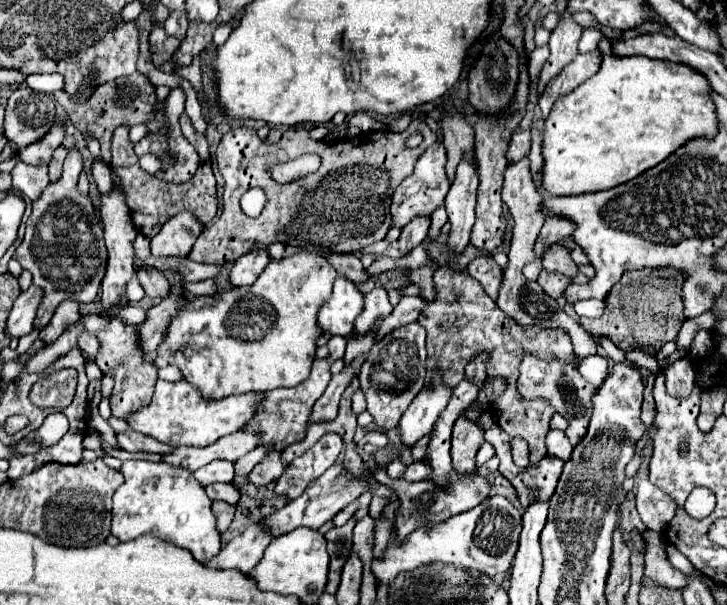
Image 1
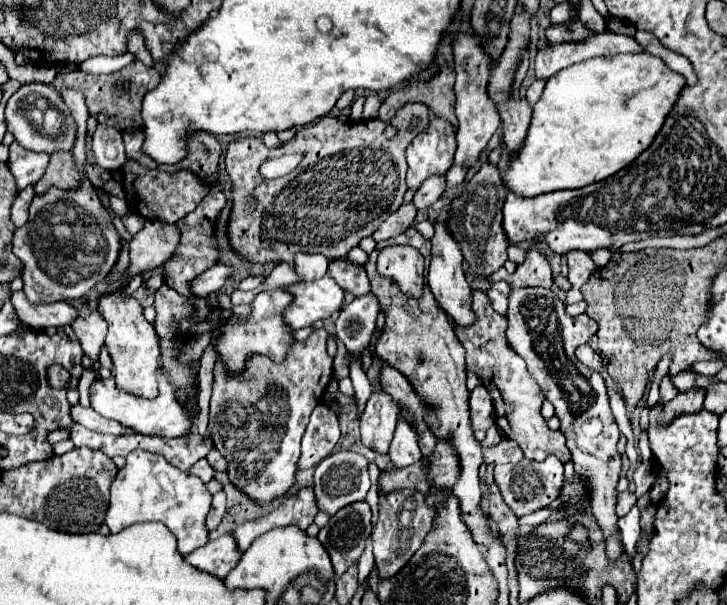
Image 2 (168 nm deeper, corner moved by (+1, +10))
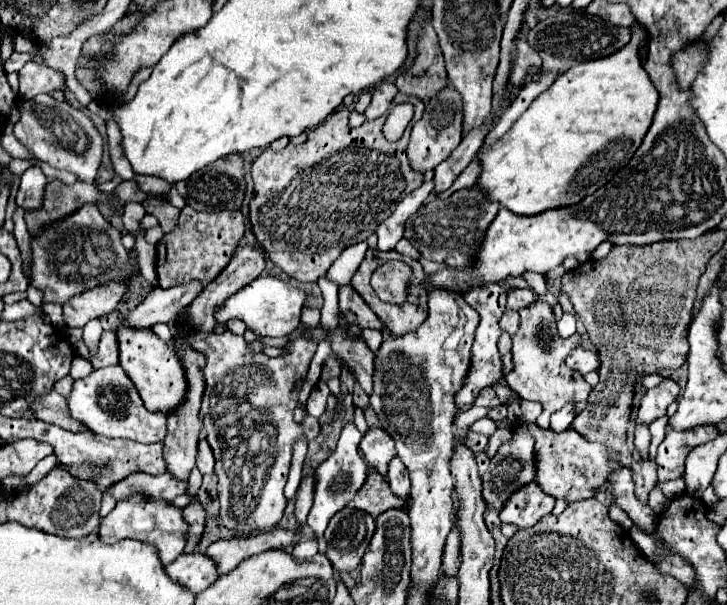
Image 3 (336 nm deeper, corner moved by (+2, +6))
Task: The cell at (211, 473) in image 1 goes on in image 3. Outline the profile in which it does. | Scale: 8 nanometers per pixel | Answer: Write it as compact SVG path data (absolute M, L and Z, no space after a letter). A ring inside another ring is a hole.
M132 474L124 478L122 482L114 484L110 494L114 496L116 502L122 498L130 496L130 490L142 490L142 494L150 494L150 498L162 498L162 500L172 500L178 494L186 492L186 482L178 482L170 474L162 476L150 476L150 474Z

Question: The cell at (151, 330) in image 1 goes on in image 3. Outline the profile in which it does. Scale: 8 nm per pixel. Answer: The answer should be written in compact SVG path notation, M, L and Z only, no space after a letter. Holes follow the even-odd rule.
M218 202L218 210L194 210L192 206L186 206L180 212L178 224L174 226L172 232L164 234L162 244L158 244L156 248L156 274L158 274L158 283L161 288L168 289L186 282L202 282L202 284L210 284L230 262L232 254L238 248L240 238L244 236L244 216L240 210L224 210L222 202Z

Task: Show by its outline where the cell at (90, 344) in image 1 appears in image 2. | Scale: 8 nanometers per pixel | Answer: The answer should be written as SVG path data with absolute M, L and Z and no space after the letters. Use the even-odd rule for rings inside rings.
M23 290L13 292L11 302L23 324L35 326L35 330L45 330L51 326L71 326L79 318L79 310L71 302L33 306L27 302Z

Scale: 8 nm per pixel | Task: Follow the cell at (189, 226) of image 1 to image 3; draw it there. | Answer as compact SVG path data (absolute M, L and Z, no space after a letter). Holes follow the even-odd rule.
M112 282L106 286L98 286L92 290L86 290L68 302L62 304L64 310L64 324L68 328L84 328L84 324L92 318L102 318L108 316L110 312L116 310L120 298L128 286L120 282Z

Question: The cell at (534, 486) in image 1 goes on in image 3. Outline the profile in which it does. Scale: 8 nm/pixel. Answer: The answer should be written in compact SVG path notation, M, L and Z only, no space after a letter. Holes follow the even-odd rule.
M538 484L522 486L518 492L510 496L504 510L500 512L500 520L508 524L516 524L518 528L534 526L542 516L550 514L554 508L554 498L544 494Z

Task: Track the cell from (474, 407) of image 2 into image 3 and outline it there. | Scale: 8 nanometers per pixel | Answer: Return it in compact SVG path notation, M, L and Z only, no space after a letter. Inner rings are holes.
M486 388L486 390L482 390L482 392L480 392L480 396L478 396L476 404L484 406L484 408L496 408L496 406L500 406L502 402L500 402L500 398L496 396L496 392L494 392L492 388Z

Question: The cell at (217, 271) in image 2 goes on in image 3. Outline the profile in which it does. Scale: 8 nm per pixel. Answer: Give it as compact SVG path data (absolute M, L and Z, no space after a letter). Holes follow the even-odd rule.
M200 282L180 284L174 288L154 288L148 292L144 302L140 302L134 310L130 310L122 318L122 326L126 328L152 328L154 324L170 324L174 314L178 314L184 306L188 306L202 290Z

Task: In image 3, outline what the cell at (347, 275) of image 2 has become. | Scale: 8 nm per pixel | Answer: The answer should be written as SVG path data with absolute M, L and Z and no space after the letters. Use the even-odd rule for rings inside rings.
M340 286L340 312L350 324L358 324L362 328L384 330L380 318L370 310L370 306L354 292L352 286Z

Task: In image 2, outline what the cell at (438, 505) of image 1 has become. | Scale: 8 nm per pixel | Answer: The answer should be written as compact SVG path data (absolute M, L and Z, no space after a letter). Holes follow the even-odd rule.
M395 490L379 496L379 522L373 530L373 554L381 578L397 574L409 562L409 558L419 550L423 538L431 530L433 518L435 512L425 504L425 496L419 494L419 490L411 490L409 496L407 490Z

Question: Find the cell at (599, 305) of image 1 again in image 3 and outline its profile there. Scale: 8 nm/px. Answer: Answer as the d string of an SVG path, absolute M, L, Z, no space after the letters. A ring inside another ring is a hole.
M564 312L562 320L556 324L556 330L558 330L560 338L570 338L576 332L576 318L574 318L574 314Z

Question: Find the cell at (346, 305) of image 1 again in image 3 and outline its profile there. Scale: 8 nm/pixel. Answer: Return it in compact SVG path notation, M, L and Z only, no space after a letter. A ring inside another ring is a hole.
M256 278L236 294L232 294L218 310L214 310L214 318L220 324L230 320L242 320L246 328L256 338L274 338L274 336L288 336L300 324L300 310L306 304L306 292L286 284L278 278Z

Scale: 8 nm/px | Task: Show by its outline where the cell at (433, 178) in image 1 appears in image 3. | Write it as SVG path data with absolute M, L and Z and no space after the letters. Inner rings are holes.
M448 84L436 94L436 98L426 100L426 110L412 128L408 144L408 158L412 168L422 174L428 172L430 168L446 160L450 152L460 144L460 140L462 140L462 96L456 94L456 90L452 90L452 86Z

